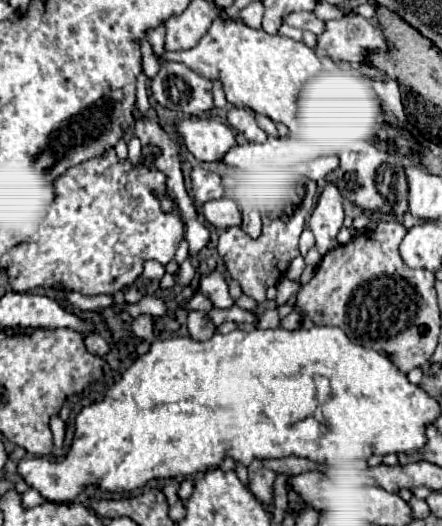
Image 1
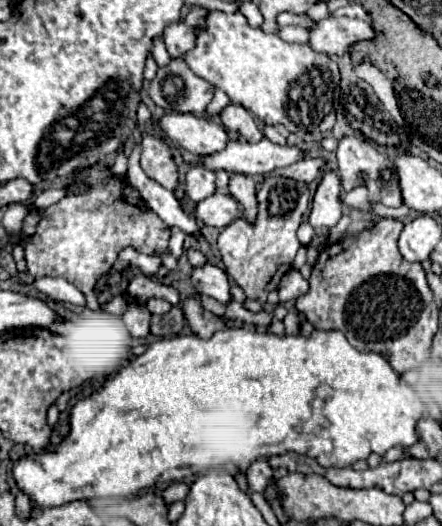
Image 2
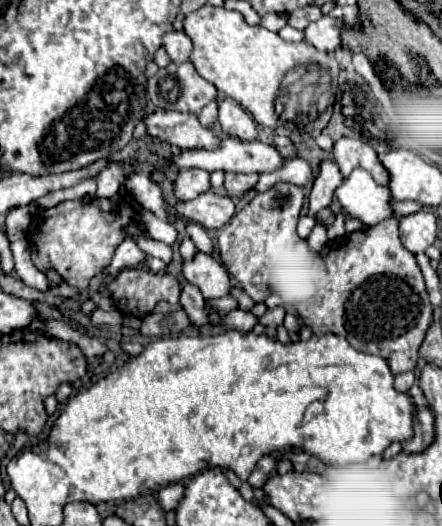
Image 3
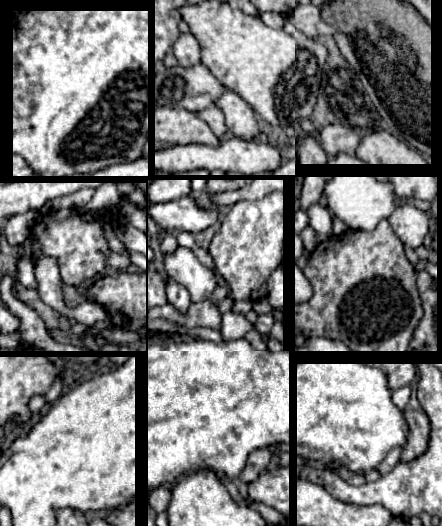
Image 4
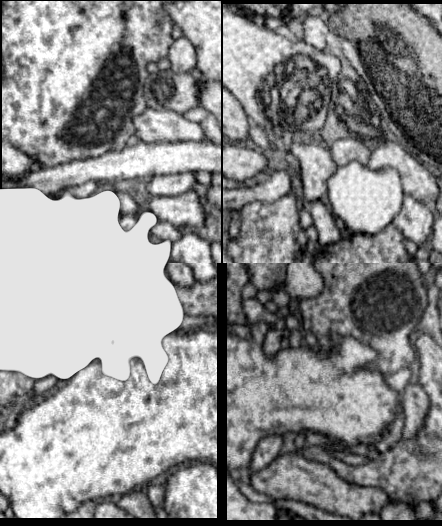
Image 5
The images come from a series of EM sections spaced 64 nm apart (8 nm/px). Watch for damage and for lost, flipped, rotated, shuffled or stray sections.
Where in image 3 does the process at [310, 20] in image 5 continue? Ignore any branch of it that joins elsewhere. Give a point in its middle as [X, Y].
[325, 34]

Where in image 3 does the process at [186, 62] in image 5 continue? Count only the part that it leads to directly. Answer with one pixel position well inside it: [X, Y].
[177, 45]

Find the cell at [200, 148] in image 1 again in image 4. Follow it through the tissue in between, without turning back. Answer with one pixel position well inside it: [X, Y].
[165, 126]

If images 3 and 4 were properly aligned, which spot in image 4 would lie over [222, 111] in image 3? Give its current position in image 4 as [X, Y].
[229, 110]

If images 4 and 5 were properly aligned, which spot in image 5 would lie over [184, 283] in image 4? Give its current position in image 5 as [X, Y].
[192, 269]

